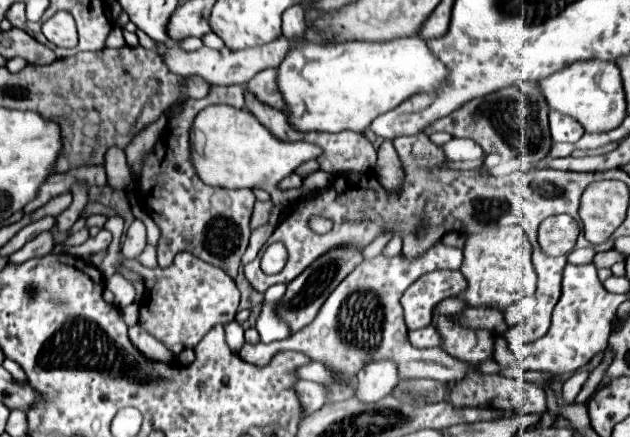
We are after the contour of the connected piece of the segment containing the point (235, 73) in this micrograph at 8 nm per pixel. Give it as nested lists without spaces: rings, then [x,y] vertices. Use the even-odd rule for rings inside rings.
[[[280,36],[278,40],[258,46],[258,48],[246,48],[246,50],[212,50],[212,48],[200,48],[194,52],[186,52],[180,48],[168,48],[162,54],[162,60],[166,64],[166,68],[178,76],[200,76],[204,78],[208,84],[222,84],[222,86],[230,86],[230,84],[248,84],[248,80],[266,70],[266,68],[278,68],[282,64],[282,60],[286,58],[286,54],[290,52],[292,44],[286,36]]]

